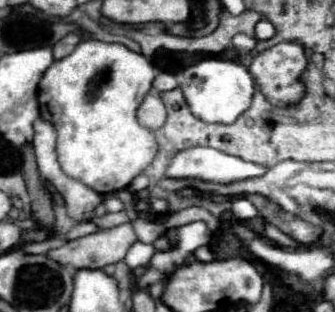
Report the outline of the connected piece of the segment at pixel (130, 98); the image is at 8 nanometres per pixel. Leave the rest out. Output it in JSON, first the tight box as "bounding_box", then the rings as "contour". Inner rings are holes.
{"bounding_box":[39,39,157,193],"contour":[[[83,39],[71,55],[53,61],[39,83],[41,119],[49,121],[57,131],[59,165],[69,177],[83,181],[97,193],[111,193],[125,189],[151,165],[157,155],[157,143],[153,133],[137,123],[137,107],[149,93],[155,75],[155,67],[141,53],[129,51],[119,43],[103,43],[95,39]]]}

